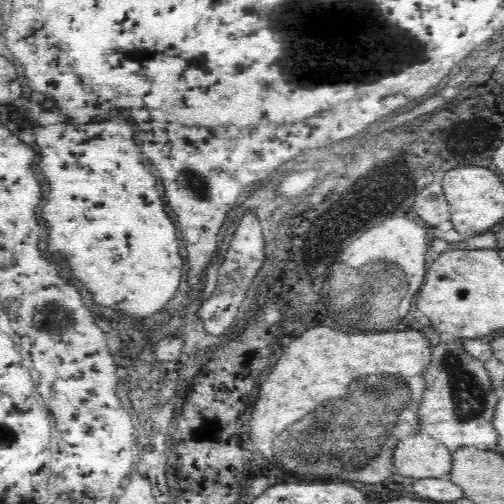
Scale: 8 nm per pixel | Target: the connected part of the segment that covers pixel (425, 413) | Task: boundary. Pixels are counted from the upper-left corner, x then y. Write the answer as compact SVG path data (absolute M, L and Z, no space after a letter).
M454 337L452 342L431 348L431 358L424 378L426 390L419 404L419 432L444 444L453 453L457 448L476 447L492 451L498 433L493 425L500 391L492 389L492 380L484 363L464 349L465 339Z

